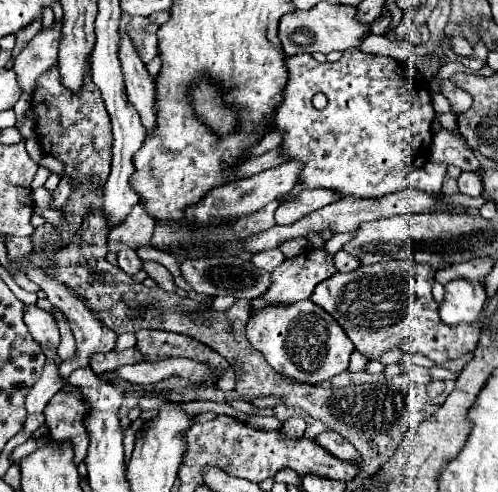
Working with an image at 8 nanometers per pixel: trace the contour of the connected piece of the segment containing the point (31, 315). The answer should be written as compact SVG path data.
M26 306L24 322L28 324L28 330L32 332L32 338L42 346L44 354L48 358L56 358L56 348L60 344L60 332L56 326L56 320L46 310L40 310L38 306Z

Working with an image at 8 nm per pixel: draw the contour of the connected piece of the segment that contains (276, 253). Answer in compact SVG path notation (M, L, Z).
M274 248L274 250L262 250L262 252L252 254L252 262L256 266L268 270L268 272L272 272L282 260L284 260L284 254L278 248Z

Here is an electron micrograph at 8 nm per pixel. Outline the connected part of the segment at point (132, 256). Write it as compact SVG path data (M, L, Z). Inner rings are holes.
M122 248L120 250L117 260L118 266L130 277L137 274L141 270L143 264L137 252L128 248Z

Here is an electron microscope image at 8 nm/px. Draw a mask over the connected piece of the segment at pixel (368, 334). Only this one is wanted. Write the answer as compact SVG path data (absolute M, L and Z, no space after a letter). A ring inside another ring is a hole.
M414 260L360 266L360 270L334 274L332 278L320 282L312 294L312 302L324 306L324 310L340 322L348 338L352 338L356 350L368 360L378 360L384 352L402 348L406 340L422 340L430 350L426 358L442 366L442 362L462 358L464 354L476 350L482 322L476 320L474 324L462 322L458 326L446 326L438 314L438 304L432 298L434 274L436 270L432 266ZM394 278L398 282L402 280L402 286L396 286Z

